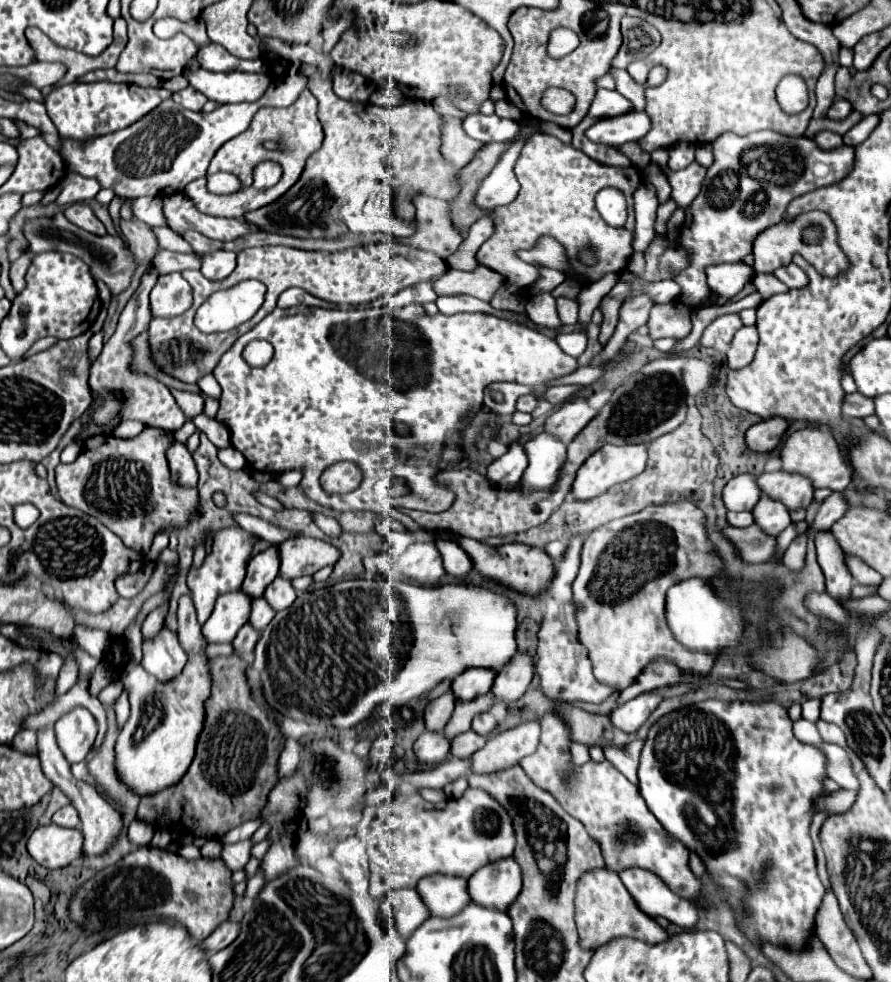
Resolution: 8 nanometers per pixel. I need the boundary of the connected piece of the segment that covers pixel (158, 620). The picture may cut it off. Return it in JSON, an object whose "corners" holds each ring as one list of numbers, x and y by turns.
{"corners":[[168,600,148,614,148,618,146,618,144,626,142,626,142,634,144,634,146,640,152,638,152,636,156,636,156,632,164,626,164,618,166,618,166,614,168,614]]}

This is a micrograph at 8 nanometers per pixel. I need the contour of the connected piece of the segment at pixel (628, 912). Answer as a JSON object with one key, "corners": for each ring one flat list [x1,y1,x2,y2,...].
{"corners":[[606,868,586,872,580,878,576,892,576,924,578,924,582,948,598,948,616,936,630,936,644,940,648,944,664,942,668,938,668,932,654,918,650,918,646,912,638,908,638,904,628,894,618,874]]}

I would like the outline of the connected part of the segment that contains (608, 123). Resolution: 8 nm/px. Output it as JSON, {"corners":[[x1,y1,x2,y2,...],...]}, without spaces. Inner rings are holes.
{"corners":[[628,112,624,116,606,118,596,122,584,134,598,144,620,146,626,142,638,142,650,130,650,118,644,116,646,112]]}

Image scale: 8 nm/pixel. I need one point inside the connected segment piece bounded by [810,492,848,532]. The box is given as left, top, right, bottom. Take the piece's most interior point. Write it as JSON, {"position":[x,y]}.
{"position":[834,506]}

